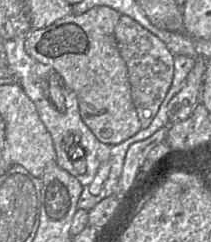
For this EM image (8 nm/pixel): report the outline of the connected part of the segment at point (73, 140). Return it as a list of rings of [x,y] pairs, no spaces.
[[[175,55],[172,85],[161,103],[156,116],[147,128],[141,128],[135,135],[119,144],[106,144],[97,139],[80,116],[76,94],[67,87],[62,87],[62,94],[66,99],[66,111],[58,111],[44,96],[41,81],[39,81],[39,83],[34,83],[33,77],[18,78],[19,86],[34,103],[41,121],[52,137],[56,154],[56,163],[59,167],[77,177],[82,185],[82,192],[77,202],[77,209],[89,211],[99,201],[113,195],[116,191],[128,148],[133,143],[150,137],[164,125],[172,125],[175,123],[169,122],[167,106],[174,95],[184,86],[184,81],[190,71],[195,67],[195,64],[195,57]]]

